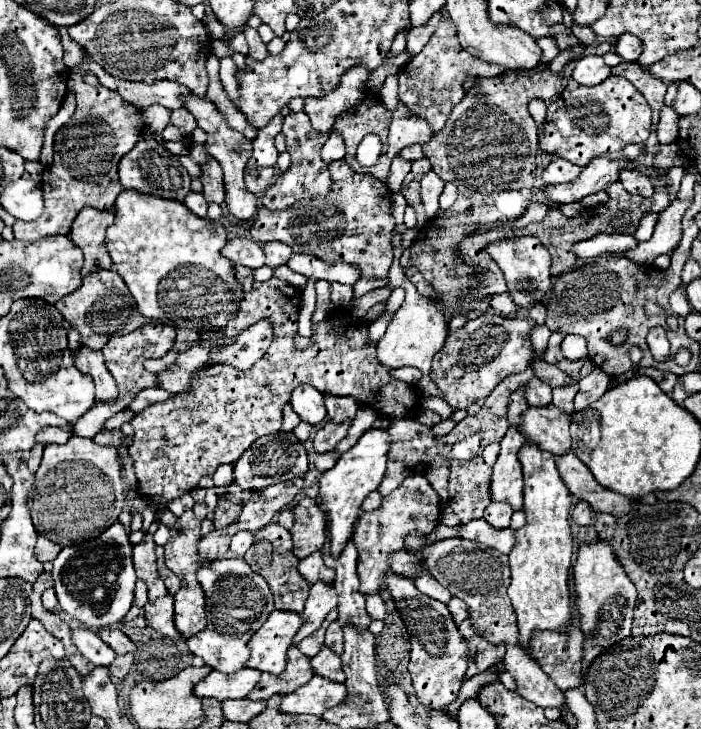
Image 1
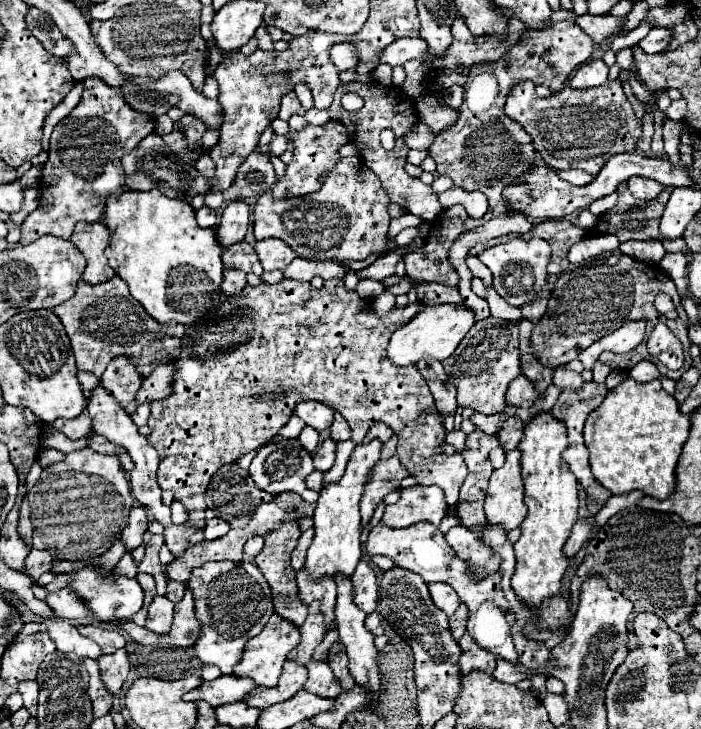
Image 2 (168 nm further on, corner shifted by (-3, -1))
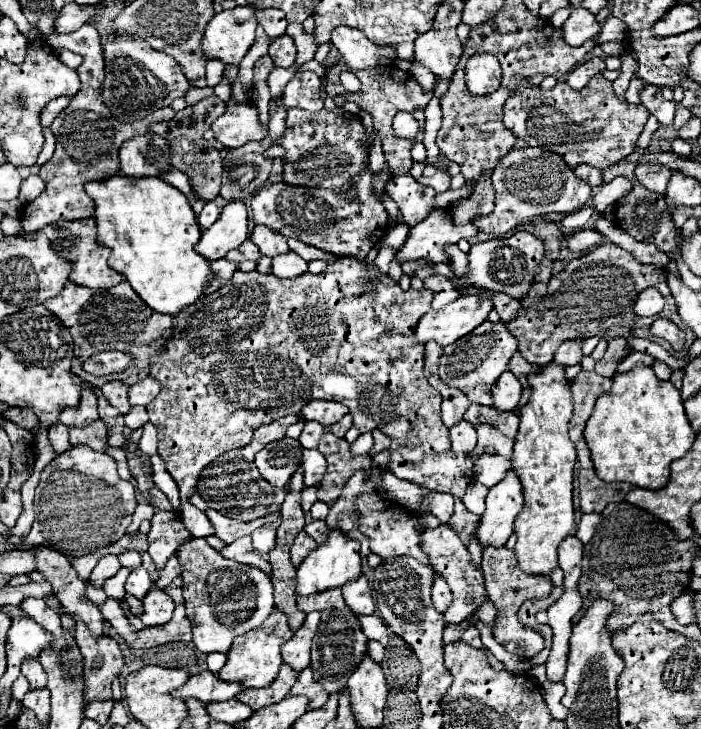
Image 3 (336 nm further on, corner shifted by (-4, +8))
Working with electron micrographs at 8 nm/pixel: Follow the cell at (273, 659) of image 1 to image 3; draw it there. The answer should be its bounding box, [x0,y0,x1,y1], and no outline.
[217,609,293,687]

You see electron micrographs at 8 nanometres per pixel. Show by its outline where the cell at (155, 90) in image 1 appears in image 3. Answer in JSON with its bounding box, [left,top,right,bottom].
[57,49,83,69]

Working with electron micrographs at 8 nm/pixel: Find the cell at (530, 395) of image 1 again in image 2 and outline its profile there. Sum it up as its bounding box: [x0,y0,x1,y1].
[506,376,538,408]

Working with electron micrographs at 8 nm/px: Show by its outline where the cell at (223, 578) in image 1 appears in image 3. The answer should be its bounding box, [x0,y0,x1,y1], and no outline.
[177,539,273,653]

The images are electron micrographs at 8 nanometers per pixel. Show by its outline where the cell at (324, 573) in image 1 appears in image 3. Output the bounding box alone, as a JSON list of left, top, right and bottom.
[297,589,367,693]

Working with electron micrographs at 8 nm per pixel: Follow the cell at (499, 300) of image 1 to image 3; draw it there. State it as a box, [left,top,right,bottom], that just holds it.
[447,245,469,277]

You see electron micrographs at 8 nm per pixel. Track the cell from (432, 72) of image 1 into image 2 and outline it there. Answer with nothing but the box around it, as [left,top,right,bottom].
[434,16,526,70]

